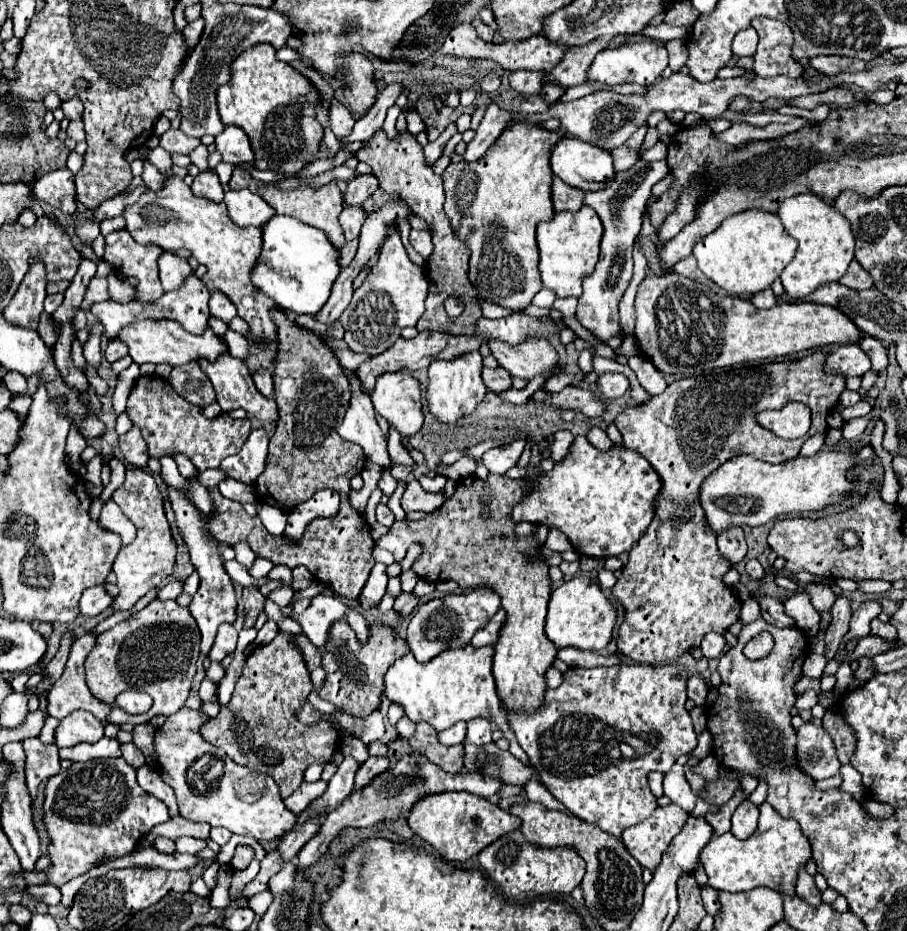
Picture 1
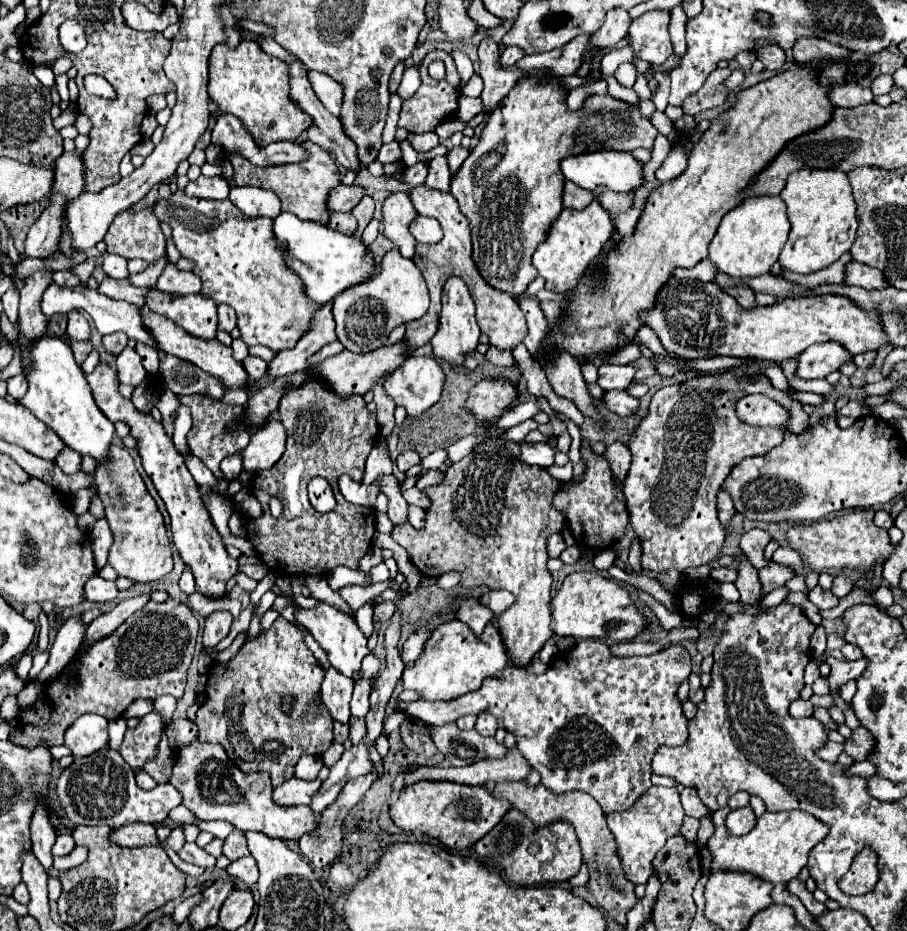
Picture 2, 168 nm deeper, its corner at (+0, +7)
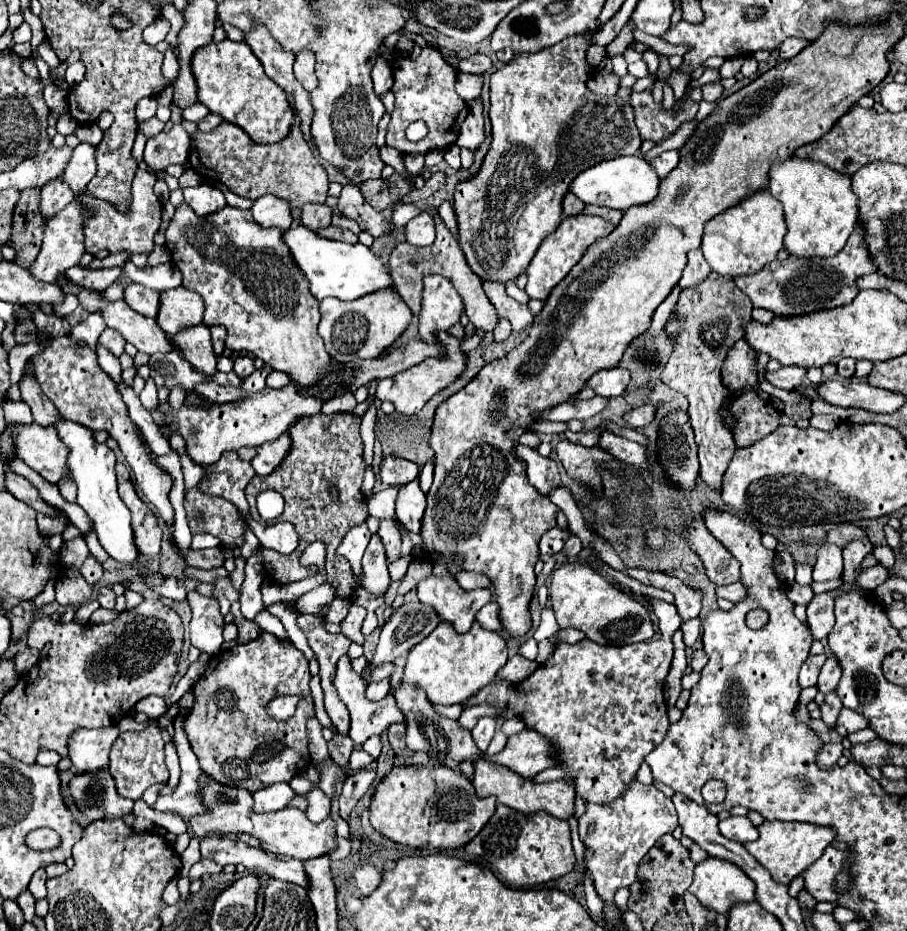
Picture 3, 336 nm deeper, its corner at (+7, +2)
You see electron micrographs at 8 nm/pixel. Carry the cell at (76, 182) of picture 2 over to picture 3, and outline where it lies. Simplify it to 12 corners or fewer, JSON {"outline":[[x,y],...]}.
{"outline":[[79,144],[63,180],[75,196],[97,172],[91,144]]}

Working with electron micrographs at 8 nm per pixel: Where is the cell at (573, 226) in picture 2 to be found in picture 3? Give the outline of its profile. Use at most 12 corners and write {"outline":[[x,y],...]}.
{"outline":[[599,216],[563,218],[527,268],[527,294],[549,292],[613,232]]}

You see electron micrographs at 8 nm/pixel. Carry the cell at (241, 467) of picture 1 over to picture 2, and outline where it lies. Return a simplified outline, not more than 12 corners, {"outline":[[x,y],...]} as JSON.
{"outline":[[280,421],[252,433],[244,469],[270,469],[284,453]]}

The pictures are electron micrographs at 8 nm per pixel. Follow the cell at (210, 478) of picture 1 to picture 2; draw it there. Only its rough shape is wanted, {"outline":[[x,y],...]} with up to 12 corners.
{"outline":[[242,453],[226,457],[220,463],[230,481],[242,471]]}

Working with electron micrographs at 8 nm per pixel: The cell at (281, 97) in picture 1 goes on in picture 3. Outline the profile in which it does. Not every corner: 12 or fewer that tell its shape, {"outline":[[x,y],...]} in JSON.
{"outline":[[245,42],[197,48],[199,102],[253,142],[293,126],[287,96]]}

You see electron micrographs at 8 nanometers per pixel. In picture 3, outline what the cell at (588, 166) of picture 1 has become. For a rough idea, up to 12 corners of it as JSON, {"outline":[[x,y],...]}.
{"outline":[[641,156],[599,162],[569,190],[623,212],[651,202],[659,178]]}

